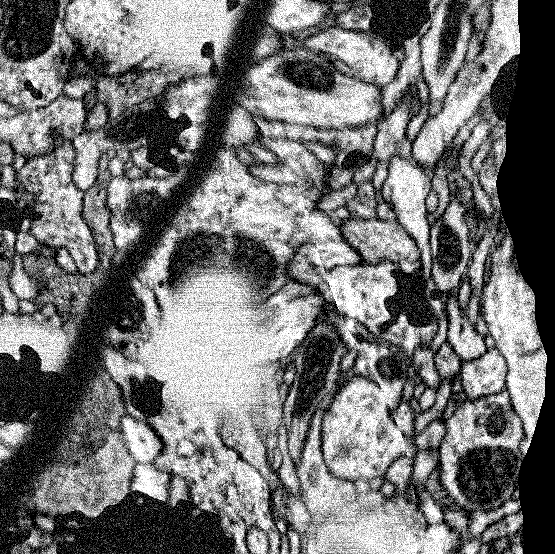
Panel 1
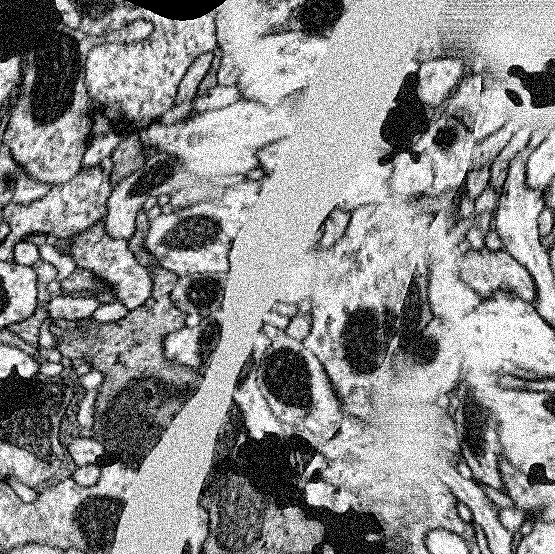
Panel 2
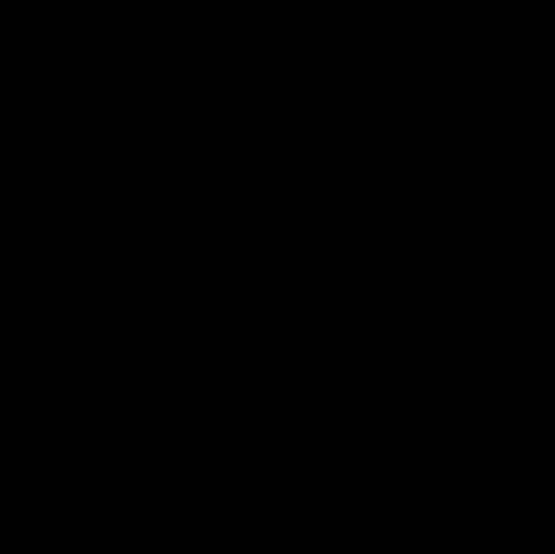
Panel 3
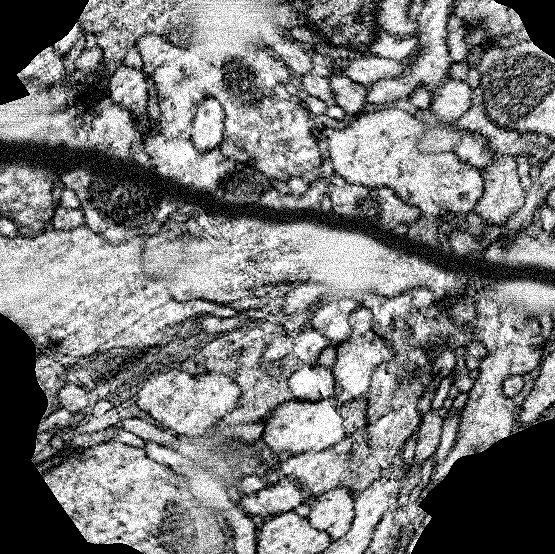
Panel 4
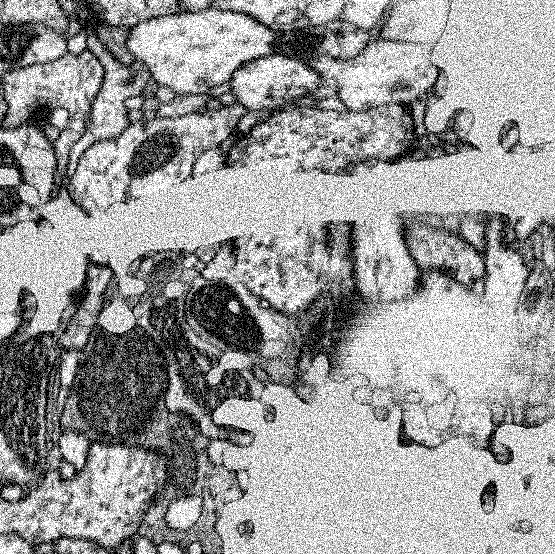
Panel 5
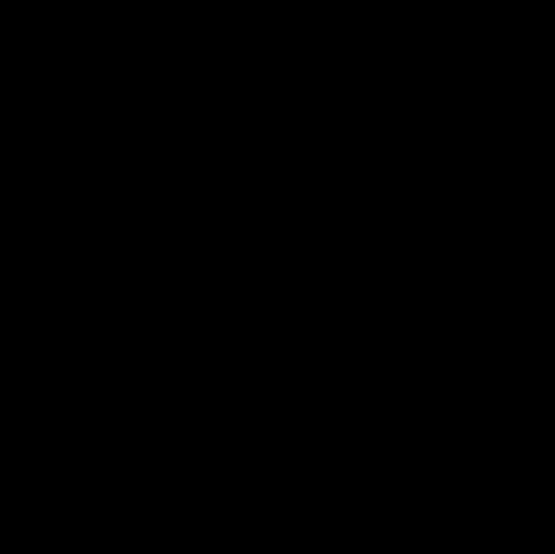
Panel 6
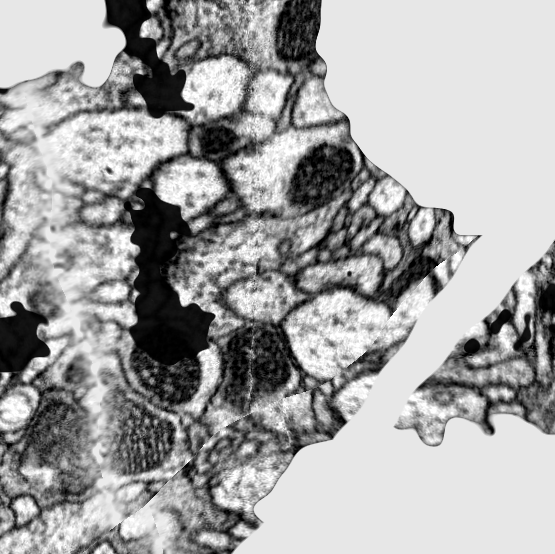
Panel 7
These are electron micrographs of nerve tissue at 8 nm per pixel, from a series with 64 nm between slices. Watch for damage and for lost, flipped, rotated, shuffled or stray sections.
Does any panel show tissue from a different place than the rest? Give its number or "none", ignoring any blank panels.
4

